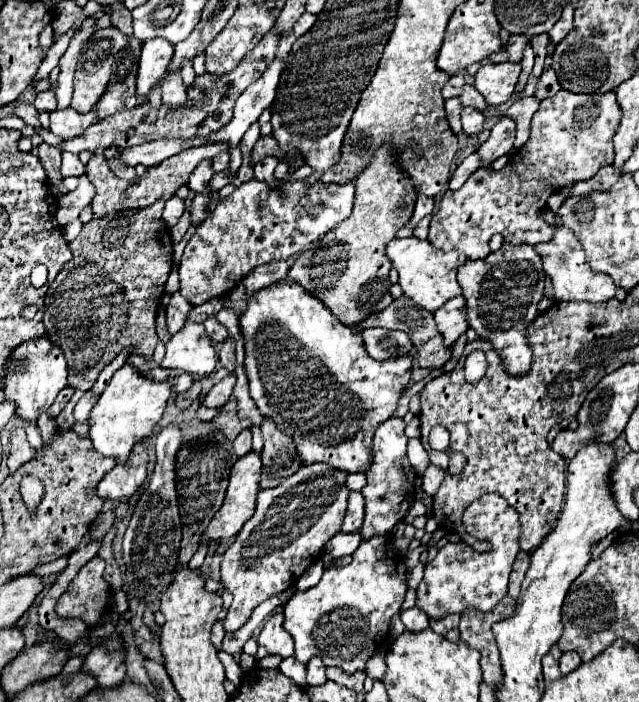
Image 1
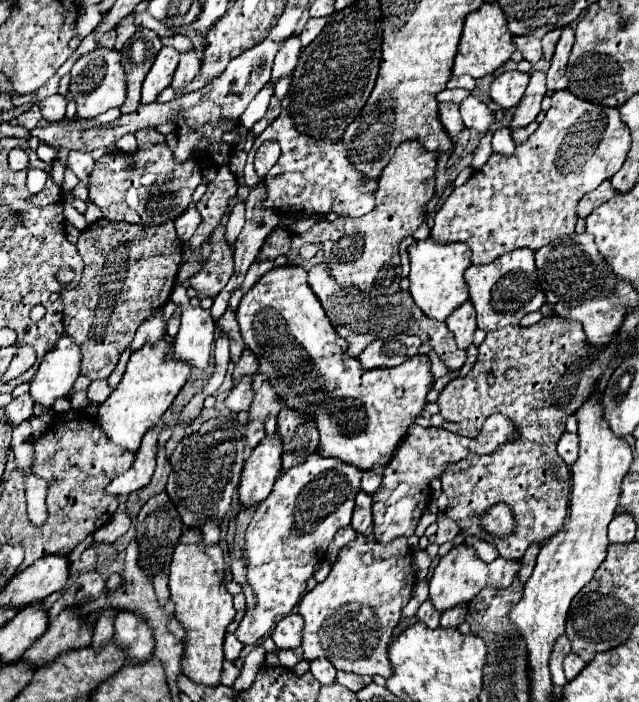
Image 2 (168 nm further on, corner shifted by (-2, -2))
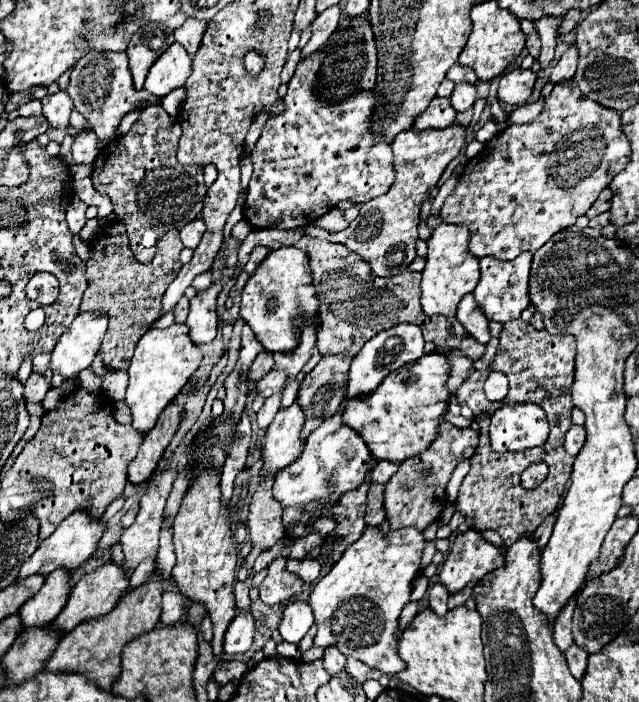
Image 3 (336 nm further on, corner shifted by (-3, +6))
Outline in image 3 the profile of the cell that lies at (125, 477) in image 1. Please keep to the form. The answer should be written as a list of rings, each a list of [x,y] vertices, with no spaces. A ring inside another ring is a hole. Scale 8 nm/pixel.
[[[169,404],[161,412],[155,428],[145,434],[137,458],[129,464],[129,474],[127,476],[129,476],[131,484],[143,484],[143,482],[149,480],[157,462],[163,456],[163,450],[171,442],[181,418],[183,418],[183,408],[177,406],[177,404]]]

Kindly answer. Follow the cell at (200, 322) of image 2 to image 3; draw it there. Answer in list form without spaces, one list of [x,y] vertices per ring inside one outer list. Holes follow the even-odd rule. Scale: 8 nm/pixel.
[[[213,282],[207,290],[197,292],[195,298],[191,298],[191,310],[187,316],[187,326],[189,326],[189,338],[195,344],[207,344],[215,338],[217,334],[217,294],[221,292],[221,282]]]

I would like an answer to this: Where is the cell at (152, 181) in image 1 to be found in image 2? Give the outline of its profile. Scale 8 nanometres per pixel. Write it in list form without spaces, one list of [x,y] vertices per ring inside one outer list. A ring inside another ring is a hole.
[[[142,128],[142,132],[134,132],[134,136],[137,142],[134,154],[112,152],[96,162],[88,184],[90,200],[102,210],[106,220],[138,226],[166,224],[166,220],[174,222],[192,204],[192,194],[202,182],[202,170],[196,162],[178,164],[172,150],[166,148],[164,136],[154,128]]]

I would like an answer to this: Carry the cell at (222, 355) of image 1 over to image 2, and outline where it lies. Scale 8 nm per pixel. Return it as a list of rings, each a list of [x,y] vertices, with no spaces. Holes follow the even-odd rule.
[[[244,350],[240,362],[234,366],[234,372],[232,372],[234,384],[238,384],[238,380],[242,380],[242,376],[246,374],[256,374],[256,370],[258,370],[258,358],[250,350]]]

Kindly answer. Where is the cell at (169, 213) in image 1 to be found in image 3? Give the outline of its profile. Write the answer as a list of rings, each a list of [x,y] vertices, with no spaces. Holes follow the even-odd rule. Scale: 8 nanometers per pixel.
[[[195,218],[191,222],[187,222],[183,228],[181,228],[181,242],[187,246],[187,248],[195,248],[203,236],[203,220],[201,218]]]

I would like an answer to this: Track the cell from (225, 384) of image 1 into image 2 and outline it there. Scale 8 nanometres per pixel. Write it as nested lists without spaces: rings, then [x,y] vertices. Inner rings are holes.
[[[244,376],[242,382],[238,386],[232,388],[230,396],[226,398],[226,406],[232,410],[232,412],[242,412],[242,410],[248,410],[252,400],[254,400],[254,390],[252,390],[252,376]]]

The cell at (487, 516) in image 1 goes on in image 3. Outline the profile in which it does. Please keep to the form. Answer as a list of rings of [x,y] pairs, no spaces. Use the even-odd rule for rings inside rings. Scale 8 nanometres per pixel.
[[[467,530],[455,536],[453,546],[439,570],[439,580],[449,594],[457,594],[467,582],[477,582],[503,564],[505,552],[501,548],[483,540],[477,530]]]

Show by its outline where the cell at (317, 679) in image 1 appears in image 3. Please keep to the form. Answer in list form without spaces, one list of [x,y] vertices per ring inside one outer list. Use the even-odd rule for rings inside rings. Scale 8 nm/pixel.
[[[327,648],[323,654],[323,668],[327,670],[329,676],[335,676],[337,672],[341,672],[345,668],[347,658],[337,650],[337,648]]]

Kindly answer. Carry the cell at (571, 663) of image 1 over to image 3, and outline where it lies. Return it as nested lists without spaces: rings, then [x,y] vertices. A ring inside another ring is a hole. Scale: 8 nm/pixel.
[[[571,644],[569,648],[567,648],[567,652],[565,652],[565,658],[567,658],[567,664],[569,664],[569,670],[571,670],[571,674],[577,678],[577,680],[581,680],[583,678],[583,672],[585,672],[585,666],[587,666],[587,652],[583,652],[579,646],[575,646],[575,644]]]

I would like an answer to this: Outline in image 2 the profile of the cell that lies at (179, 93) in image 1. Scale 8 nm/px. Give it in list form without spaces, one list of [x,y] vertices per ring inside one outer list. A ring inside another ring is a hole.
[[[188,50],[188,52],[182,52],[180,54],[180,64],[178,64],[178,70],[174,74],[174,80],[172,80],[172,88],[178,92],[180,88],[184,88],[188,82],[194,80],[194,76],[200,72],[200,56],[196,54],[196,50]]]

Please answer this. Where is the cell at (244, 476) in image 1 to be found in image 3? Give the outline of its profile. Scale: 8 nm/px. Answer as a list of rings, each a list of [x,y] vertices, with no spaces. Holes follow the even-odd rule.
[[[297,404],[287,410],[279,410],[271,426],[261,440],[261,476],[277,476],[299,452],[303,450],[303,440],[299,436],[303,428],[303,412]]]

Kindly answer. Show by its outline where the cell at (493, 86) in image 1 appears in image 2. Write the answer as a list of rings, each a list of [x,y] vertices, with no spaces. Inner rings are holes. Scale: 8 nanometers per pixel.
[[[512,70],[512,72],[504,72],[500,74],[492,86],[490,86],[490,94],[492,94],[492,102],[500,108],[514,108],[530,82],[530,74],[524,74],[520,70]]]

